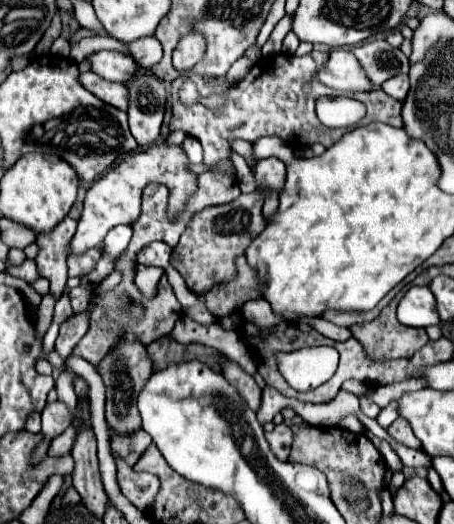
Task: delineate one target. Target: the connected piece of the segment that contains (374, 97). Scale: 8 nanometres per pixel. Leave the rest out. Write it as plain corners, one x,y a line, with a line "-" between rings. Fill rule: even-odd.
371,91
371,93
355,93
355,99
359,99
361,103
365,103
367,107
367,115
363,117
361,125
369,125
369,123
387,123
393,127
403,127
401,121
401,101
389,97
383,91

